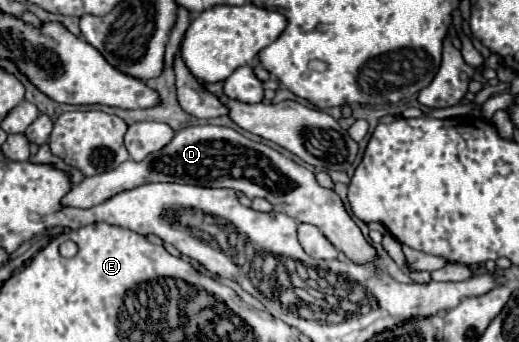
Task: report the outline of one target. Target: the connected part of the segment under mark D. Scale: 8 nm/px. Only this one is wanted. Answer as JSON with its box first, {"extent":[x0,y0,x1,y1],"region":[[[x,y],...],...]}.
{"extent":[62,126,378,264],"region":[[[224,126],[182,128],[168,146],[164,146],[160,152],[150,154],[142,162],[128,160],[110,172],[84,178],[80,184],[72,186],[70,192],[62,198],[62,206],[64,208],[74,206],[86,210],[110,200],[110,196],[116,196],[118,192],[148,182],[178,182],[178,184],[198,184],[198,186],[212,186],[212,188],[232,188],[244,192],[248,198],[266,198],[290,218],[316,226],[334,244],[334,248],[340,250],[350,262],[368,264],[378,260],[376,248],[370,242],[366,242],[364,234],[350,218],[344,202],[334,190],[322,188],[308,168]]]}

